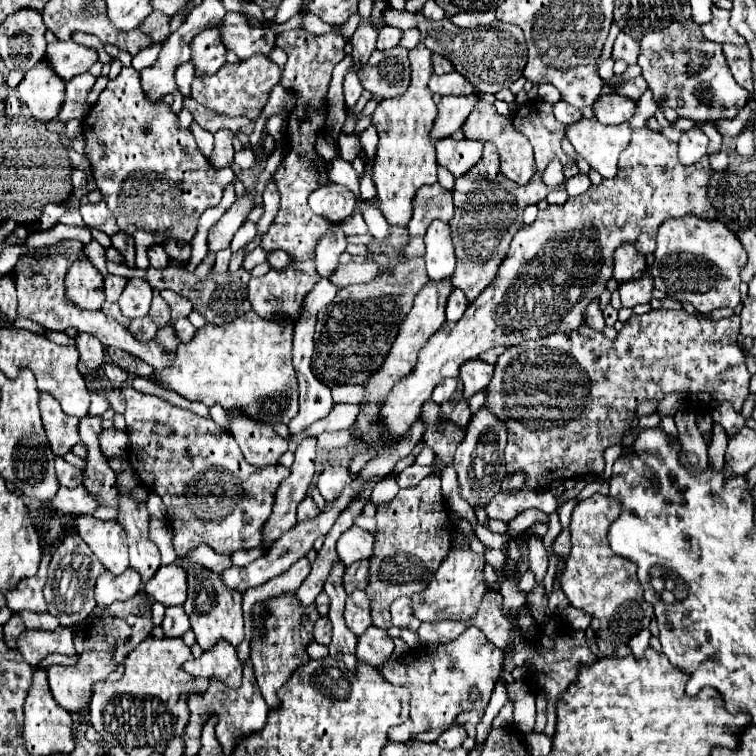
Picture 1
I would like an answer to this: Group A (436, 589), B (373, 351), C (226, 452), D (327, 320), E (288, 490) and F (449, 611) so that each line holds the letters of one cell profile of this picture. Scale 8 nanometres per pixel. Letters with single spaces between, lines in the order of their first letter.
A F
B D
C
E

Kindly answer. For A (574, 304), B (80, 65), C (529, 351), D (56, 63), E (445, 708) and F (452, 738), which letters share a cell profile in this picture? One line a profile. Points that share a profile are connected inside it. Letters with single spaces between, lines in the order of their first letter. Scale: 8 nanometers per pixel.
A
B D
C
E
F

